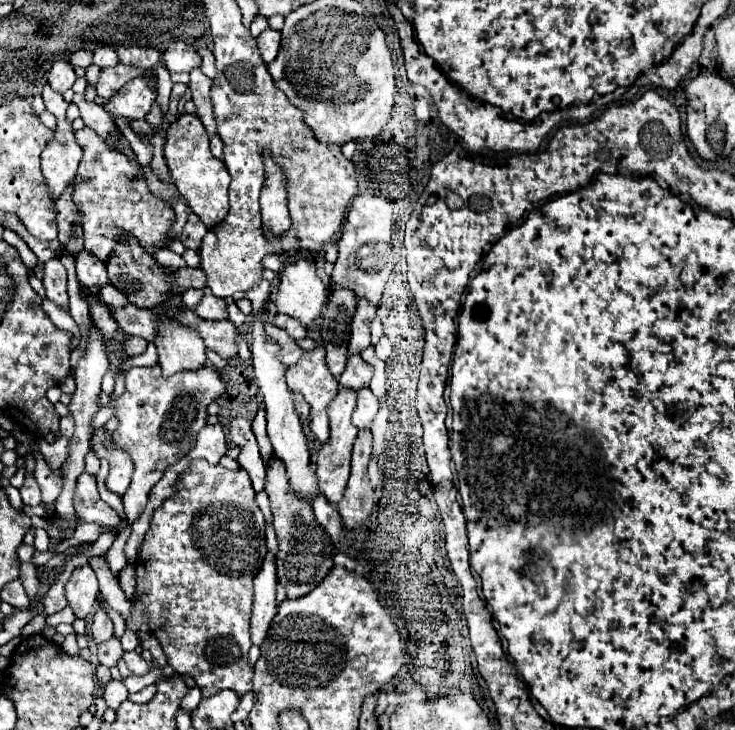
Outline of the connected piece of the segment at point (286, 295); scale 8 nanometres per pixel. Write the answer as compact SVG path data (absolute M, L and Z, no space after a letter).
M300 259L284 267L278 291L274 295L278 313L294 317L302 325L310 325L322 315L326 301L328 291L316 275L314 263Z

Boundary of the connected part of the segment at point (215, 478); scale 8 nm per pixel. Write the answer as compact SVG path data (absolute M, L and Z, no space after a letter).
M194 459L178 477L174 489L176 493L152 513L150 529L136 559L136 595L132 599L132 621L126 625L132 631L140 629L142 617L146 617L150 633L160 641L172 669L192 677L202 689L202 697L212 697L222 689L244 695L252 691L254 675L248 665L252 577L266 553L264 515L254 501L248 473L208 465L204 459Z

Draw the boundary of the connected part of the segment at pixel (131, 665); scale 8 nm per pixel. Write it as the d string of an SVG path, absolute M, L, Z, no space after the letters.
M128 651L124 653L124 661L128 665L128 669L134 673L134 675L144 675L150 671L150 661L144 661L136 651Z

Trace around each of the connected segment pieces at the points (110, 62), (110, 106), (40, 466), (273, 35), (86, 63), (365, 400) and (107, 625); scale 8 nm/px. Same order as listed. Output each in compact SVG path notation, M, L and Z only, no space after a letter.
M100 47L100 49L96 49L96 51L94 51L94 65L98 65L100 69L118 65L116 51L114 51L112 47Z
M148 69L150 77L136 77L128 81L106 105L108 115L120 115L126 119L144 119L156 101L156 71Z
M34 453L34 457L36 457L34 479L38 481L38 485L42 489L42 503L54 503L62 489L62 473L60 473L60 469L52 471L40 453Z
M274 29L262 31L258 37L258 49L266 63L274 61L274 57L278 55L278 49L280 49L280 31L274 31Z
M80 49L80 51L76 51L76 53L72 53L70 57L68 57L68 63L76 69L76 67L90 67L92 65L92 51L84 51L84 49Z
M360 389L358 391L358 405L352 415L352 423L358 429L370 429L376 413L378 413L378 399L374 397L374 393L370 389Z
M98 609L92 617L92 637L94 637L94 641L100 645L100 643L108 641L108 637L112 637L112 633L114 633L114 627L112 627L108 613Z

